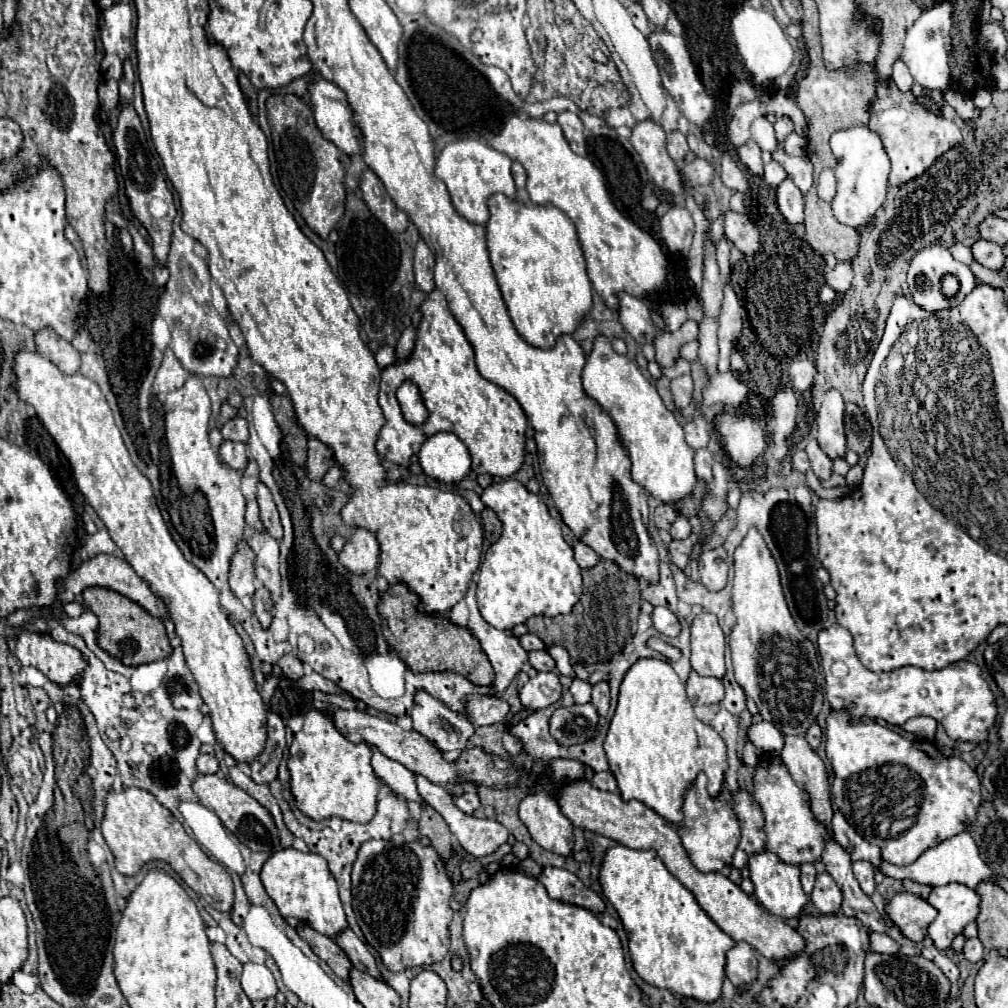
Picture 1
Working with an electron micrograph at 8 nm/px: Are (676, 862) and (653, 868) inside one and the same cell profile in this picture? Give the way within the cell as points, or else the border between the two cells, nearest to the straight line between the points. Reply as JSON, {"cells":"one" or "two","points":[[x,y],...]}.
{"cells":"two","points":[[616,843],[634,849],[656,850],[667,870],[689,892],[693,893],[697,904],[721,928]]}

